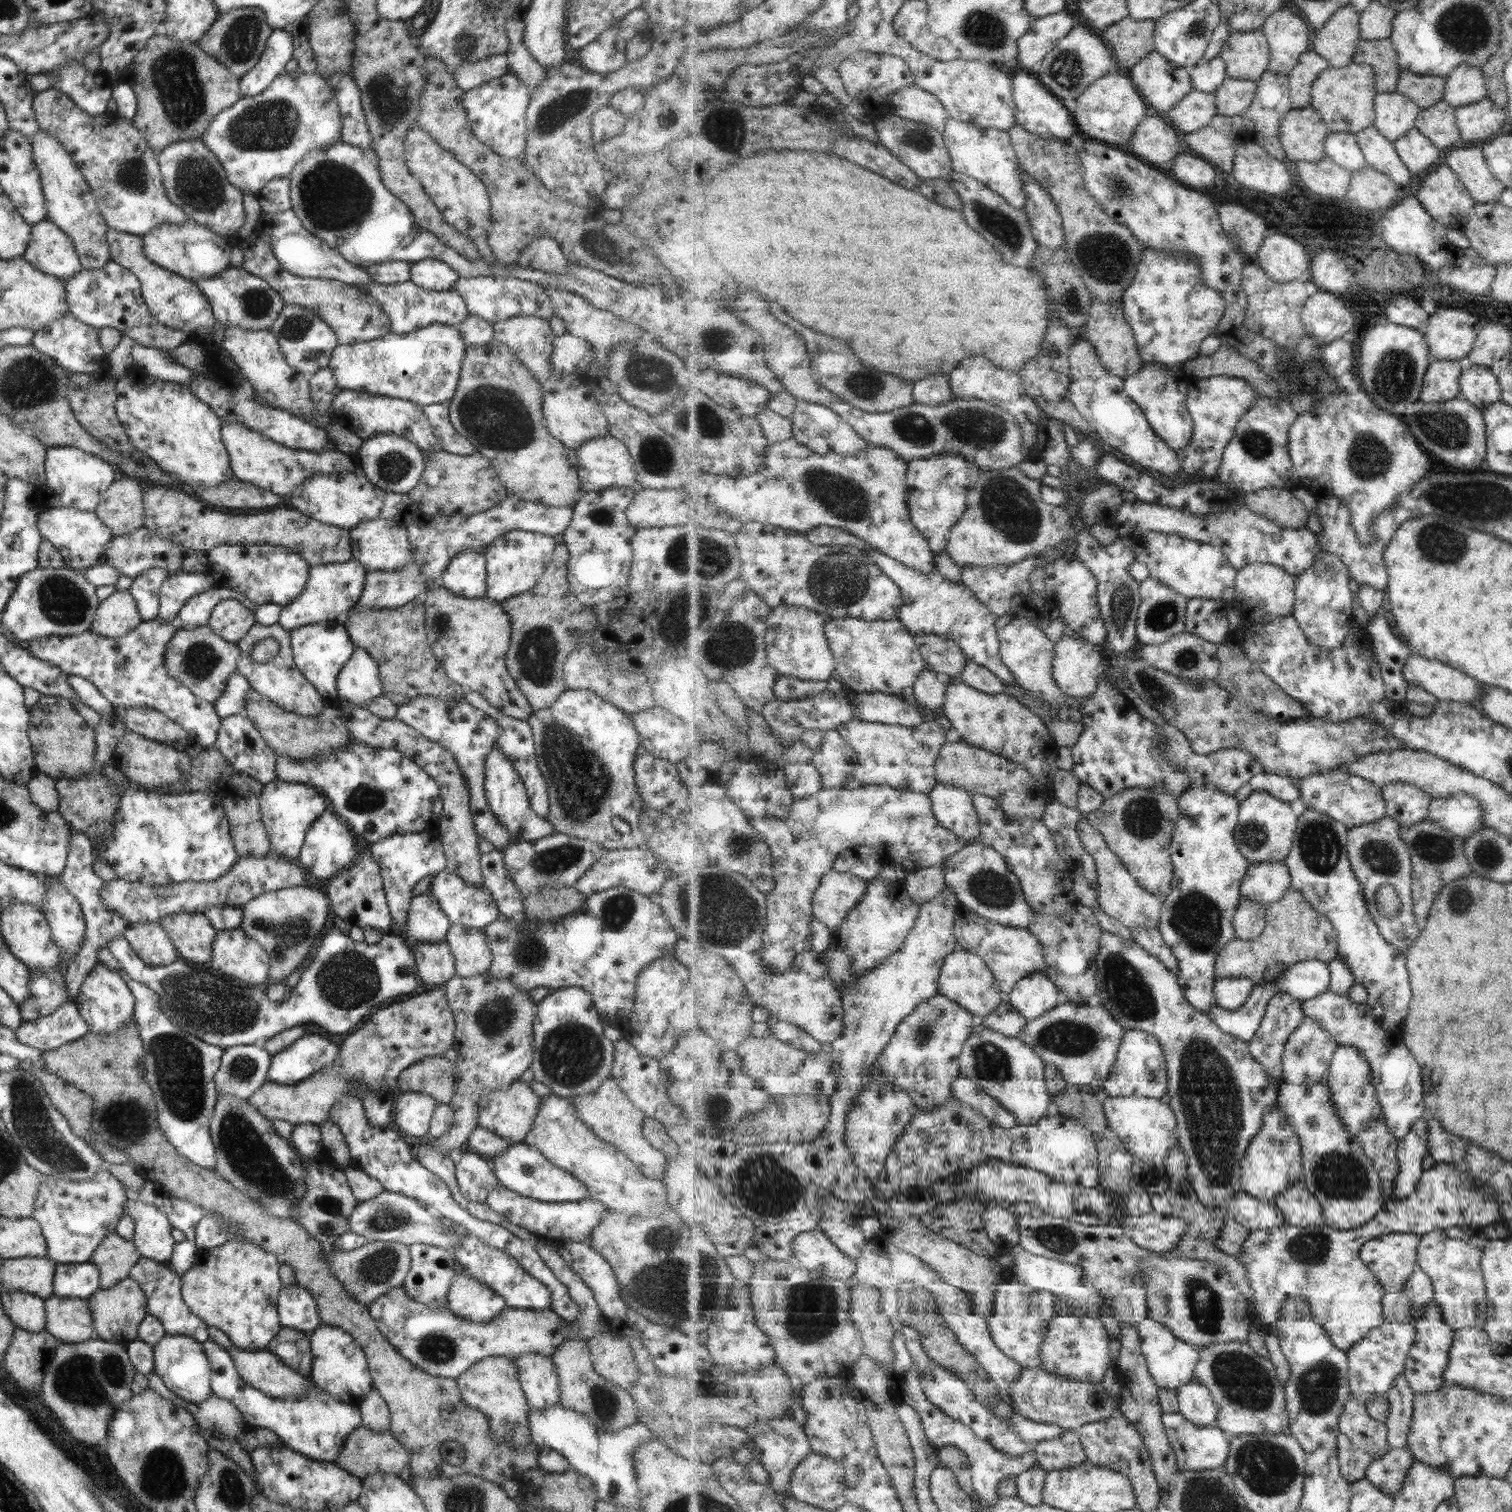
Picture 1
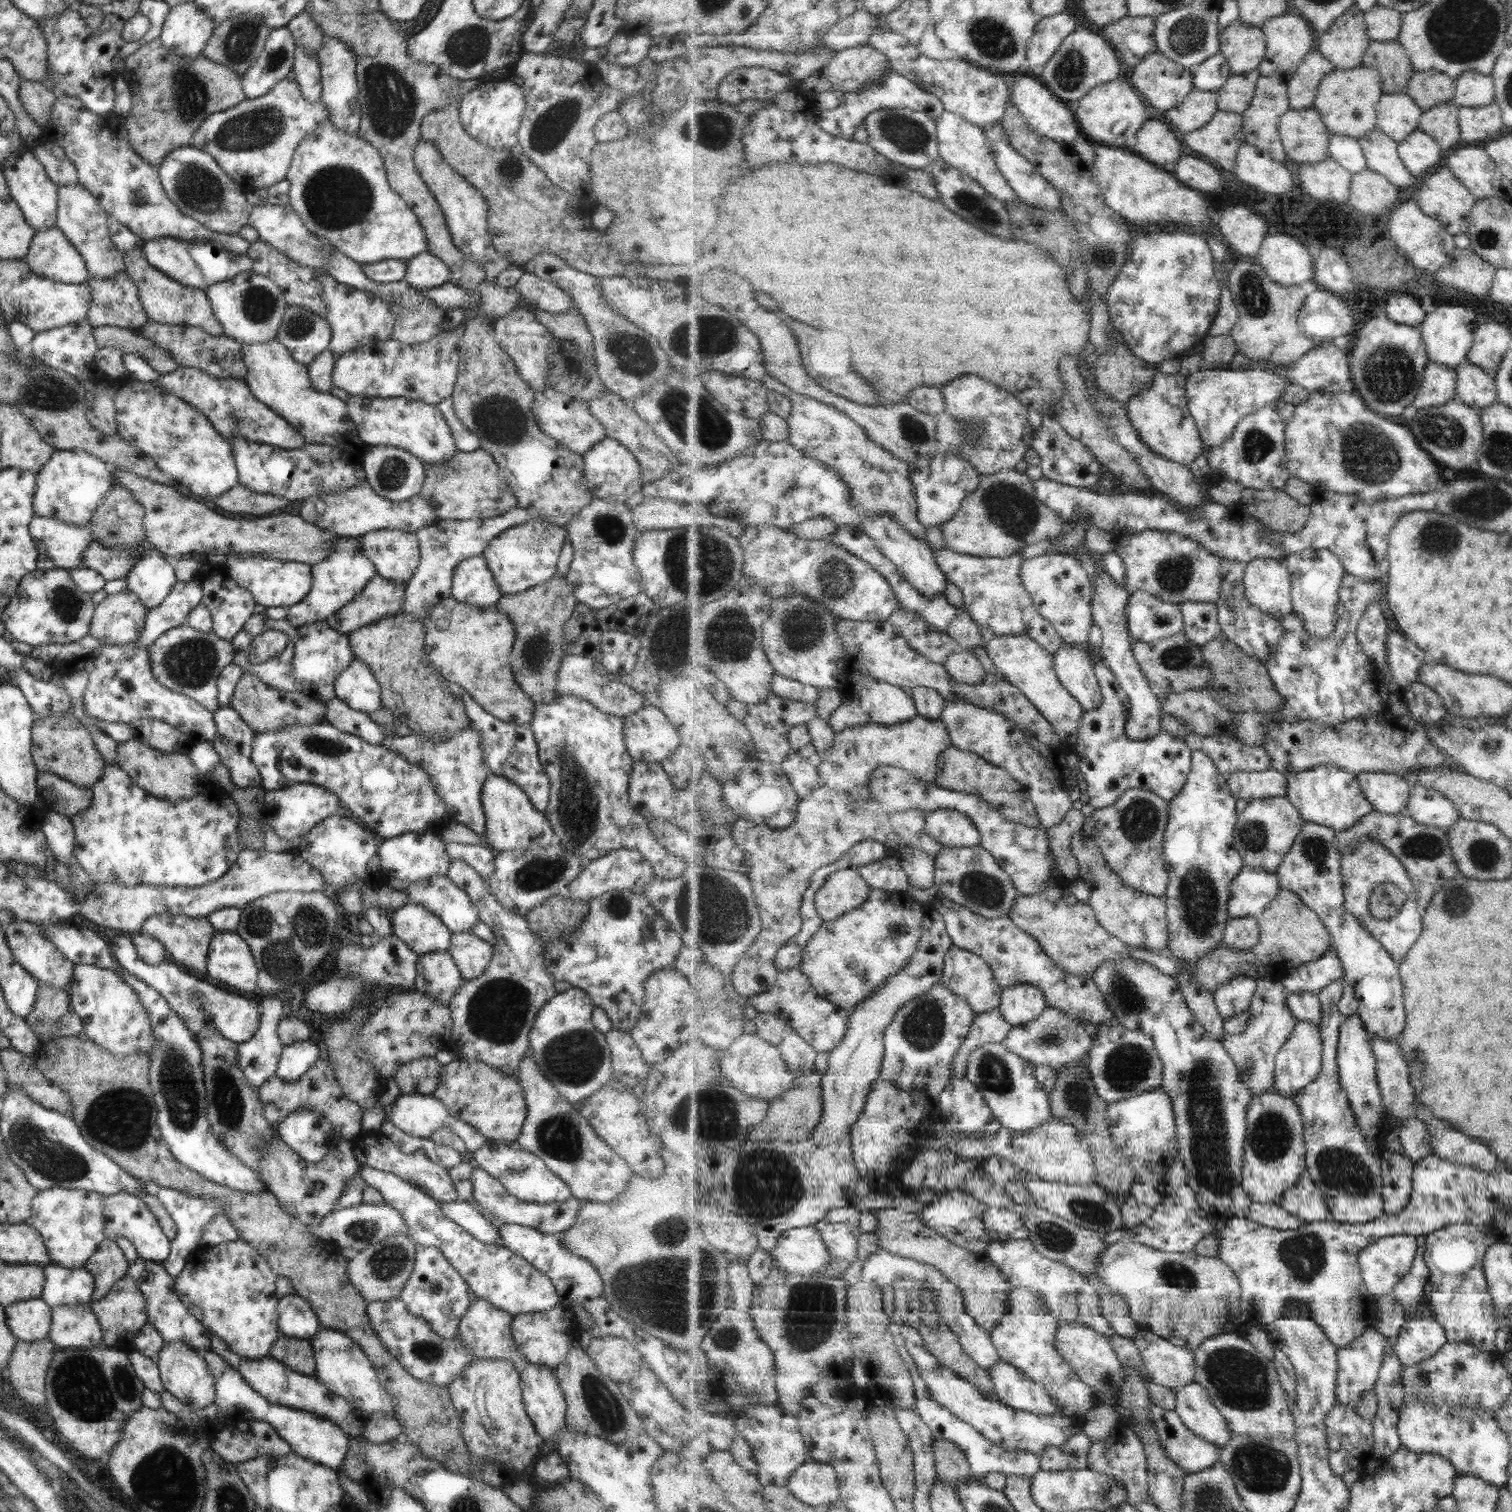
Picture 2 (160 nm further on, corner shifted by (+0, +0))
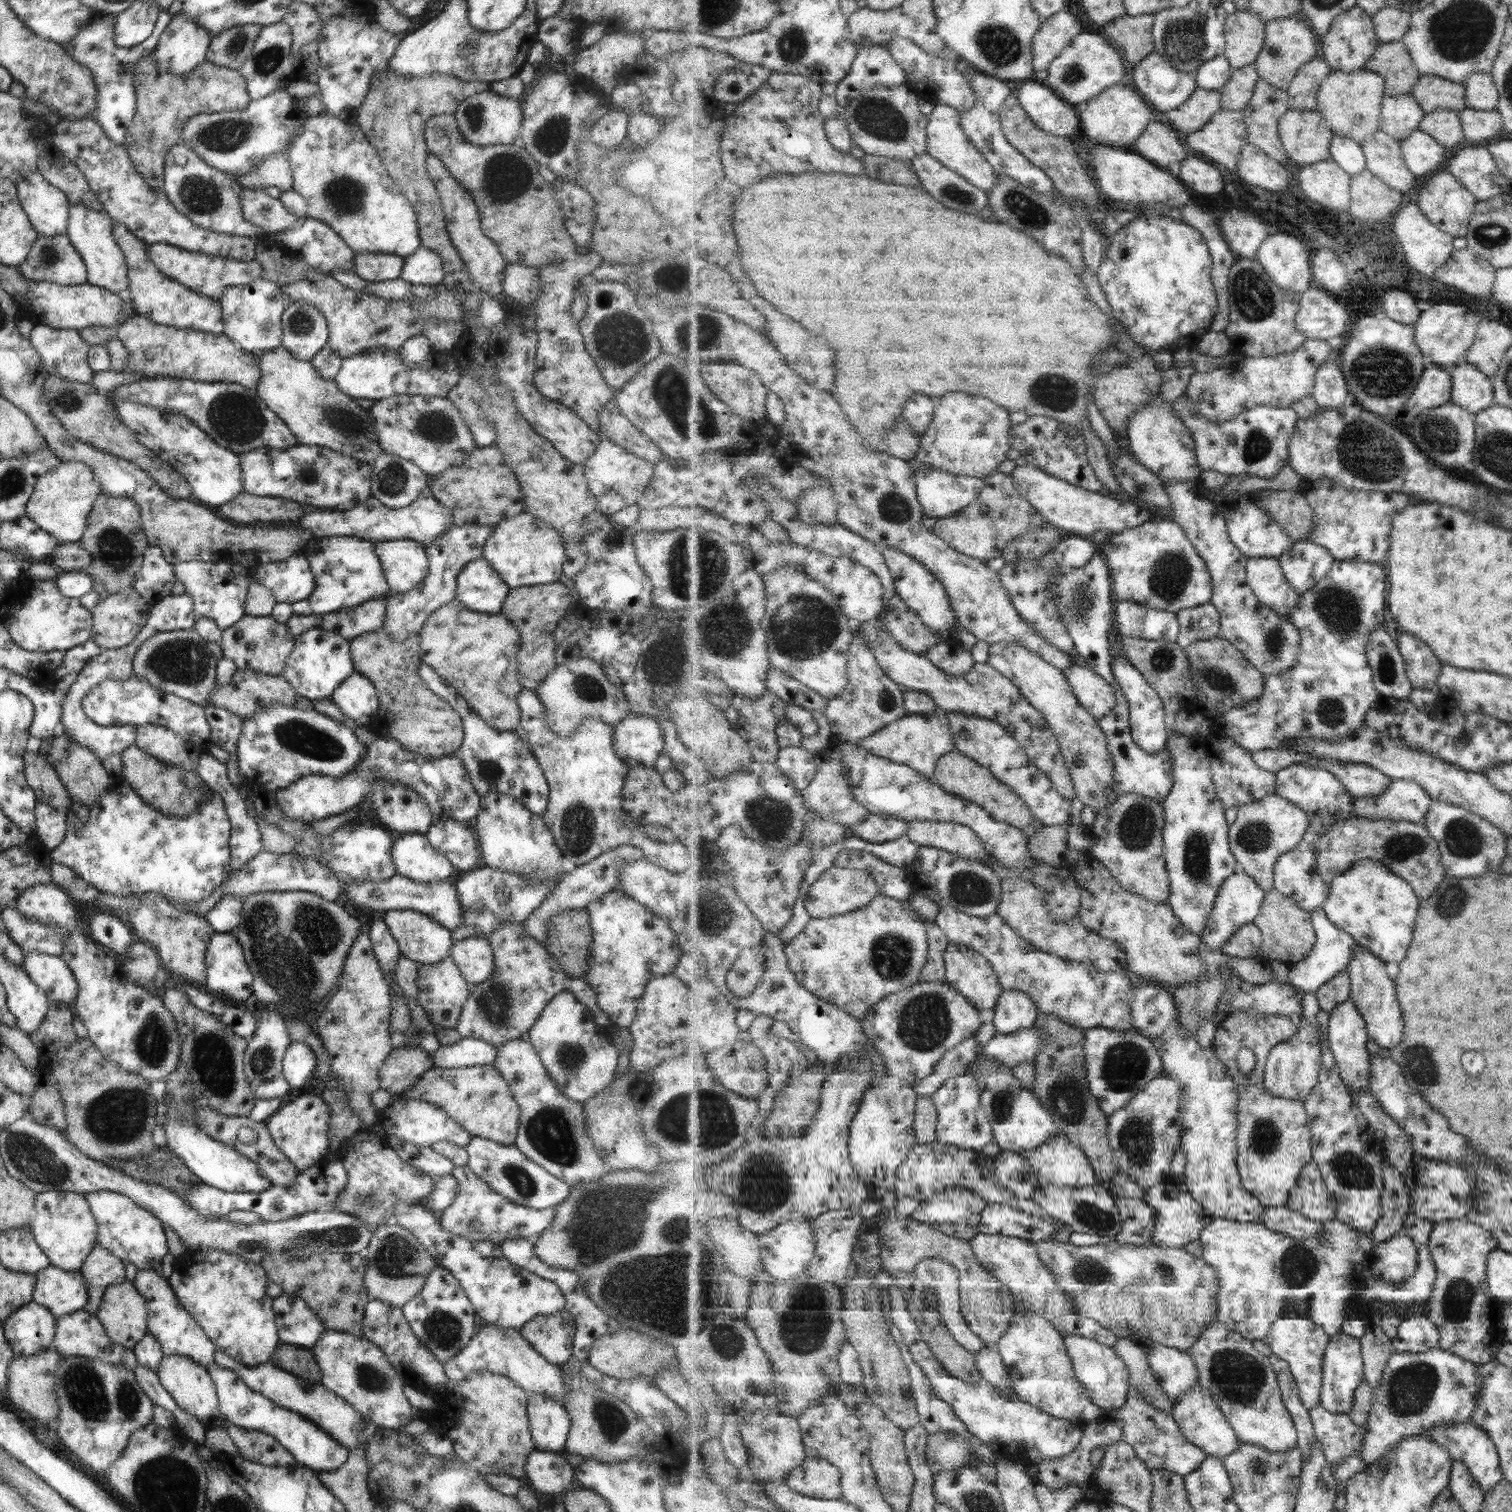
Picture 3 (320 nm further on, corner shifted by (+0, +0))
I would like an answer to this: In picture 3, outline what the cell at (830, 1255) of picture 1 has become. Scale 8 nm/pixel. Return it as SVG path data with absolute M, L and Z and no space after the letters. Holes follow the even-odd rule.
M807 1220L789 1221L758 1236L763 1266L775 1278L795 1278L805 1273L817 1254L812 1223Z

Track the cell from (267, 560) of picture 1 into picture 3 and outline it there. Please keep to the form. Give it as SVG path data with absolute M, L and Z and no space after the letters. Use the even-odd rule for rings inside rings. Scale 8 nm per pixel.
M302 554L285 557L282 561L260 564L251 577L271 591L277 603L305 600L314 589L309 563Z

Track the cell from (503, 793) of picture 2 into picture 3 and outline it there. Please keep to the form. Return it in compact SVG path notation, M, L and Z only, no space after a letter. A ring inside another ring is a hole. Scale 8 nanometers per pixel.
M497 793L479 799L479 812L473 832L478 842L483 867L494 868L501 872L514 872L526 880L546 882L564 873L561 867L561 851L554 843L539 815L531 812L511 796Z

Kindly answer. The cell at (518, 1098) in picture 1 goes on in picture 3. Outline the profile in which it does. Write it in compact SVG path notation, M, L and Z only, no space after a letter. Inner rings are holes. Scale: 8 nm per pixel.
M491 1065L427 1069L412 1087L397 1097L400 1100L423 1100L434 1104L471 1137L485 1138L497 1144L511 1144L518 1127L518 1106L509 1094L509 1087Z

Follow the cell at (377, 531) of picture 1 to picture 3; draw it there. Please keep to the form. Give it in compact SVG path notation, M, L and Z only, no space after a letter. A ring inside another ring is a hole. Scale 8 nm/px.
M413 540L375 542L373 554L379 559L391 594L413 590L427 576L428 560L424 548Z

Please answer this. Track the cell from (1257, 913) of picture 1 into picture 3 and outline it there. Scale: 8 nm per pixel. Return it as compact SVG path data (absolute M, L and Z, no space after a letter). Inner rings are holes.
M1254 922L1243 925L1222 948L1225 954L1244 959L1256 958L1261 950L1262 932Z

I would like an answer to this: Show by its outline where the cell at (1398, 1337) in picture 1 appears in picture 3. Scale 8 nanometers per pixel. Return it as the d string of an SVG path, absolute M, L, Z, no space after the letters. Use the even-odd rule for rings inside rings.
M1339 1333L1330 1337L1323 1364L1322 1406L1335 1414L1348 1414L1354 1407L1357 1387L1365 1380L1365 1360L1360 1338Z

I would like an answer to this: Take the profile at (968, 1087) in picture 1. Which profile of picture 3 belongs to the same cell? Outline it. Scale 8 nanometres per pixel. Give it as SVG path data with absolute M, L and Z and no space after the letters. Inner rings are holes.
M955 1076L946 1080L933 1094L932 1101L939 1115L936 1128L939 1142L975 1150L994 1142L994 1125L983 1108L981 1090L974 1076Z

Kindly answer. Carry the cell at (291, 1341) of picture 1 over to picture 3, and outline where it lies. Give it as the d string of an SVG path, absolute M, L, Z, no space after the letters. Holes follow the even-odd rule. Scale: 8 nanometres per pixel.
M279 1342L269 1362L285 1373L290 1373L300 1379L307 1381L318 1381L320 1379L318 1363L308 1349Z

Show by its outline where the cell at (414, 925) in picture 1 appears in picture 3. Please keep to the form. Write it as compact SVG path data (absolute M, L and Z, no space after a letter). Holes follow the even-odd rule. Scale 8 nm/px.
M388 910L384 911L382 921L392 939L398 944L400 954L417 964L437 964L446 958L452 947L450 931L443 928L436 920L419 912Z

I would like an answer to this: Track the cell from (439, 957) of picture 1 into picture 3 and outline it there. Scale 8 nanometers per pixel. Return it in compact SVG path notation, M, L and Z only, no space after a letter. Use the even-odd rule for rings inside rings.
M447 955L445 959L440 960L437 964L419 963L417 972L417 1004L421 1006L427 1019L433 1025L439 1025L445 1029L455 1029L456 1020L459 1018L470 991L470 986L463 980L459 969L455 966L451 957Z

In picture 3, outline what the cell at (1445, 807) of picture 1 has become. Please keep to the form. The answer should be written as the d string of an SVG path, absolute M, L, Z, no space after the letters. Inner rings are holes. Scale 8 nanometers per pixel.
M1393 779L1387 792L1379 798L1355 799L1353 816L1423 824L1433 801L1434 798L1417 783Z

